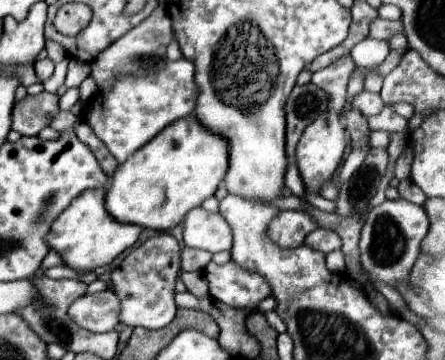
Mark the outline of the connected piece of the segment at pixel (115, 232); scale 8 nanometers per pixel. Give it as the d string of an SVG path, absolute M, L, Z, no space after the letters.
M100 188L86 190L78 198L74 198L72 204L52 224L50 234L46 234L46 242L50 250L56 250L60 254L64 266L86 272L110 264L116 256L134 246L140 232L140 226L120 224L108 216L108 212L104 210L104 188Z

